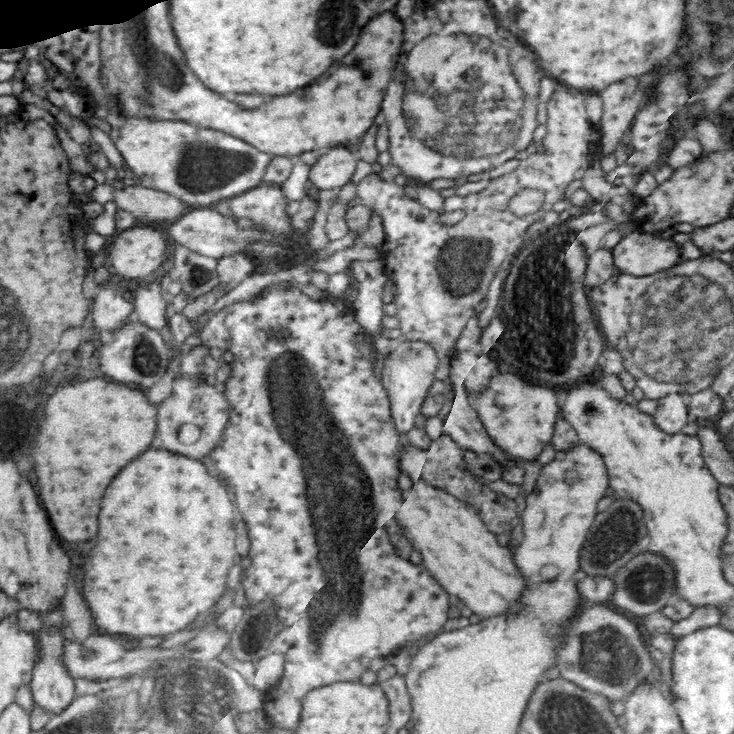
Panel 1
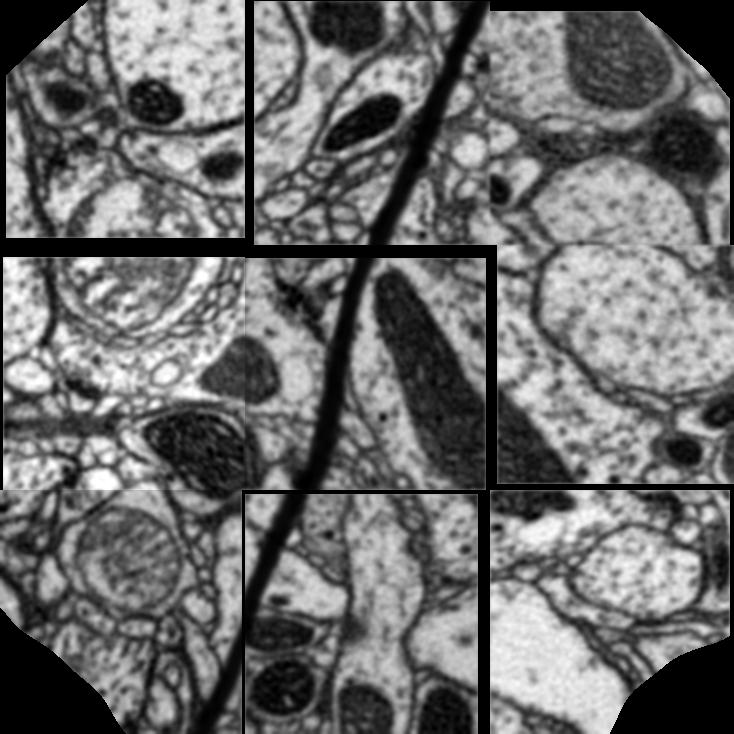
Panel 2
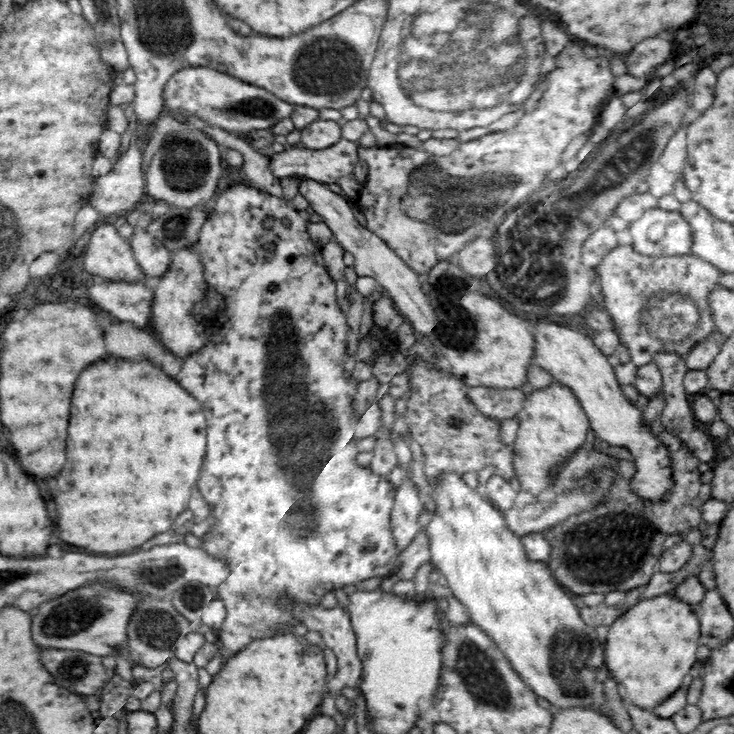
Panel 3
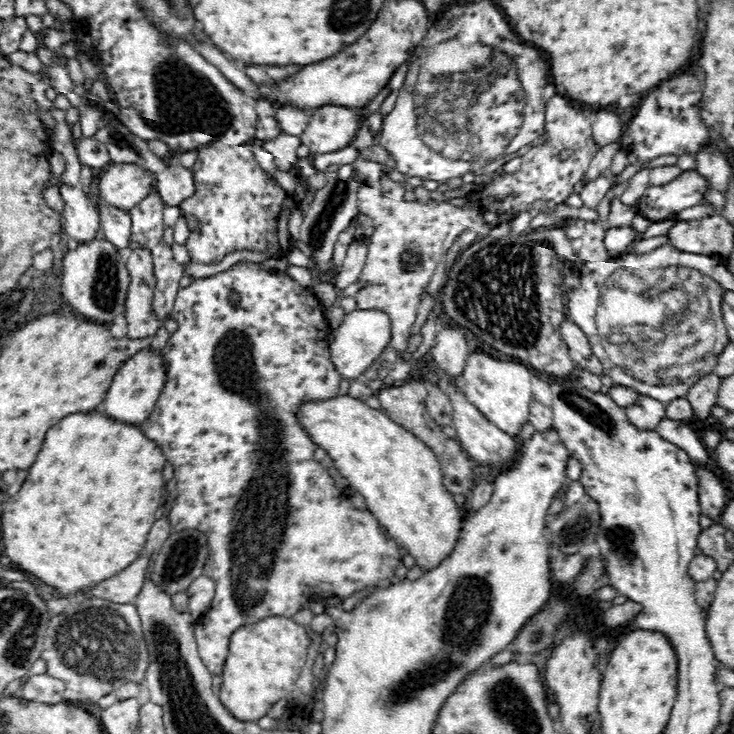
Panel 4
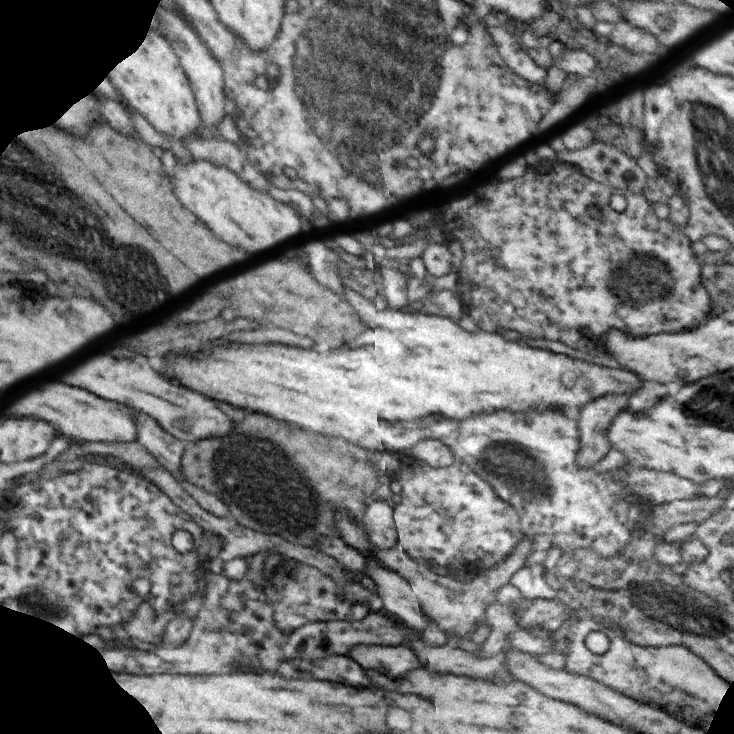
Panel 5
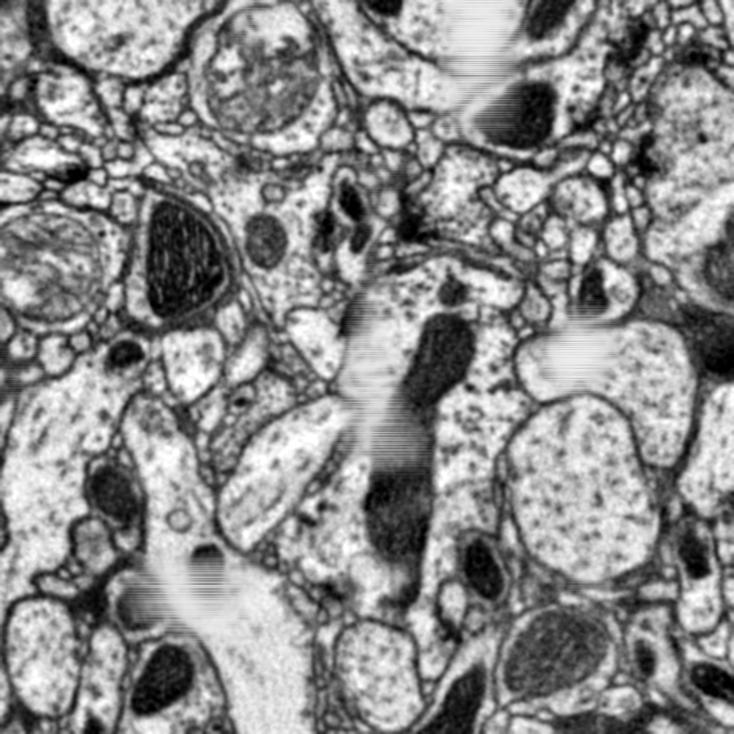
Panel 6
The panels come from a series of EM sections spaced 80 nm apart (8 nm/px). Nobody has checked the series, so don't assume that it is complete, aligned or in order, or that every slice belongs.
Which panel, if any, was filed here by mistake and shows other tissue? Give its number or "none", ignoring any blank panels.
5

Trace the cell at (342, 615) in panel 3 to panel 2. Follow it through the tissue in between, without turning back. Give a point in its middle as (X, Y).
(574, 608)

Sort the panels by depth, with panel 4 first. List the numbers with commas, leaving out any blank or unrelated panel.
4, 6, 1, 2, 3

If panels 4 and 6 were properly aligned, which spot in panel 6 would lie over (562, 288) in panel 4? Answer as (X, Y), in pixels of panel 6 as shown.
(130, 249)

